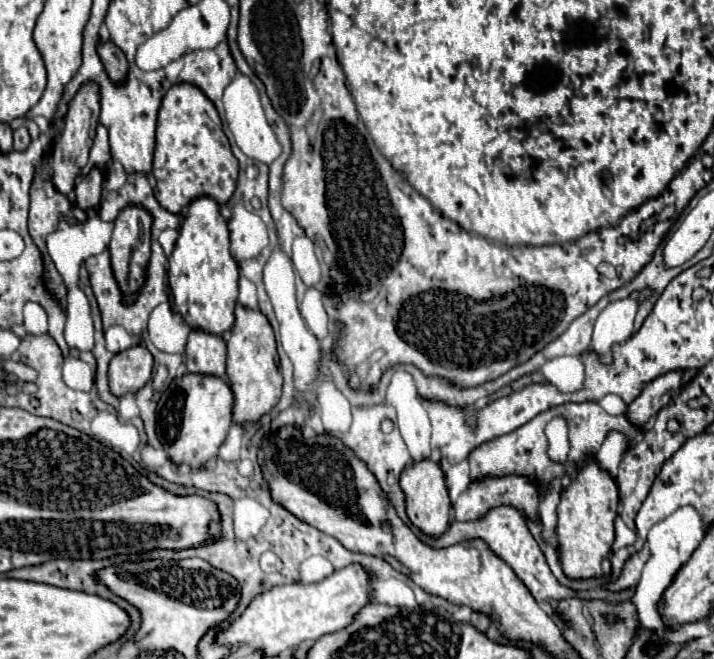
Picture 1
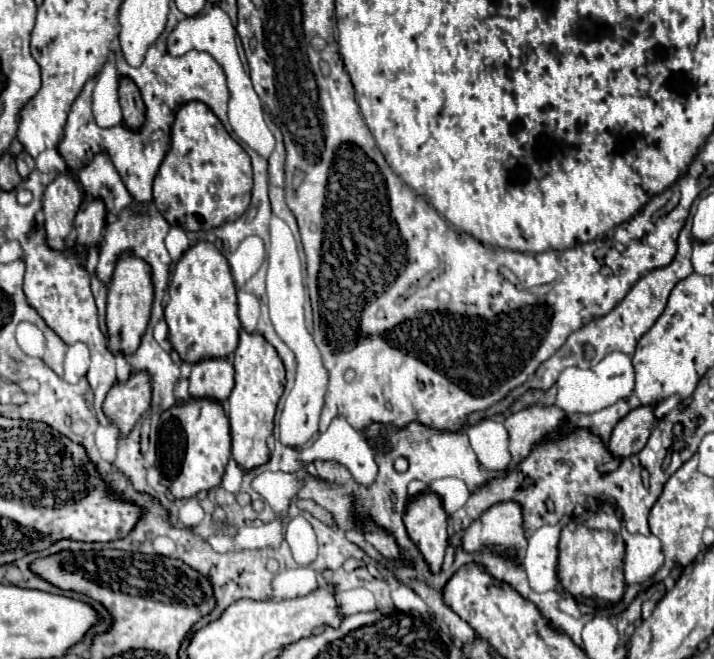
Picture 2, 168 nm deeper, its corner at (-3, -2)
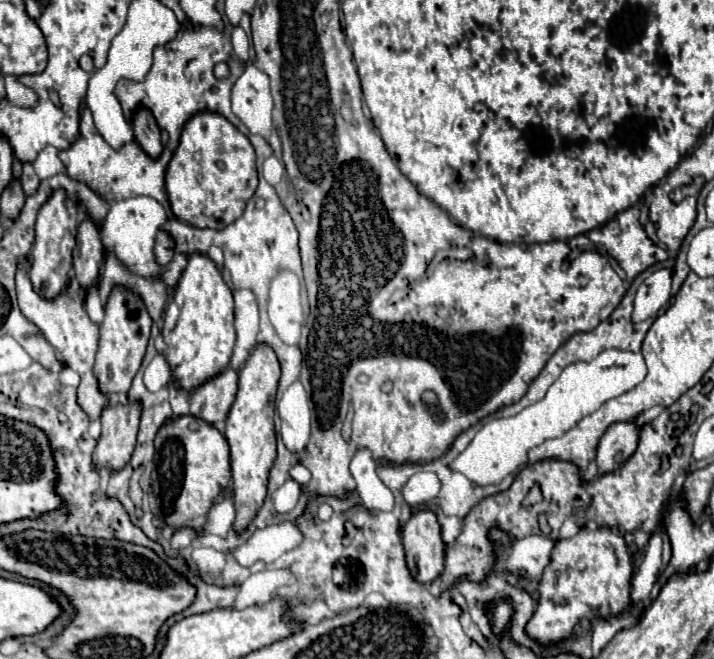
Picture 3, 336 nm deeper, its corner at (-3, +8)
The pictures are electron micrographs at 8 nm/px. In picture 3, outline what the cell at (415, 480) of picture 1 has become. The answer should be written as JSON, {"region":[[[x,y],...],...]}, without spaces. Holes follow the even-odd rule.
{"region":[[[420,510],[410,516],[402,530],[408,570],[422,584],[434,582],[444,568],[444,542],[436,514]]]}

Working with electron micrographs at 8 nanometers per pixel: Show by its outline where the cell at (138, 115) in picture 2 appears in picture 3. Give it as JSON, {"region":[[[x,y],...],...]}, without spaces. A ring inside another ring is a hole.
{"region":[[[138,110],[132,120],[134,138],[140,144],[140,148],[150,156],[158,158],[162,154],[162,142],[160,142],[160,128],[154,120],[154,116],[148,110]]]}

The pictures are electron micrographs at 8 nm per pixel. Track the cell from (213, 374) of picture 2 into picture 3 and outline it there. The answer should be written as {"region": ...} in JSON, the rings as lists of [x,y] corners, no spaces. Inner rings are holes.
{"region":[[[226,368],[216,378],[204,382],[192,392],[190,414],[212,426],[220,426],[234,404],[236,392],[238,374],[232,368]]]}

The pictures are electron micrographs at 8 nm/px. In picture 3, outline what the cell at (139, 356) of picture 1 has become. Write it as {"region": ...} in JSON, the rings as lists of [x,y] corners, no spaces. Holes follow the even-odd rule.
{"region":[[[140,404],[106,406],[102,412],[102,436],[94,448],[92,462],[96,470],[122,470],[134,452],[140,422]]]}

